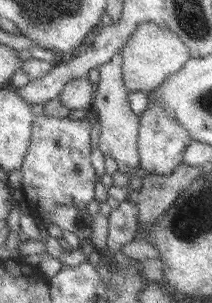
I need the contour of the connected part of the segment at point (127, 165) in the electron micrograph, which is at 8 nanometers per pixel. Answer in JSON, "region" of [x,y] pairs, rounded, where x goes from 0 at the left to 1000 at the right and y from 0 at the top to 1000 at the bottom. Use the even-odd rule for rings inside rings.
{"region":[[[575,172],[538,182],[538,191],[467,221],[476,264],[453,281],[453,314],[439,330],[429,370],[462,380],[476,426],[467,449],[467,495],[491,515],[519,515],[557,531],[561,568],[618,584],[613,571],[637,548],[670,548],[656,502],[656,422],[665,419],[665,383],[632,376],[604,343],[613,297],[594,290],[575,238],[585,188]]]}

